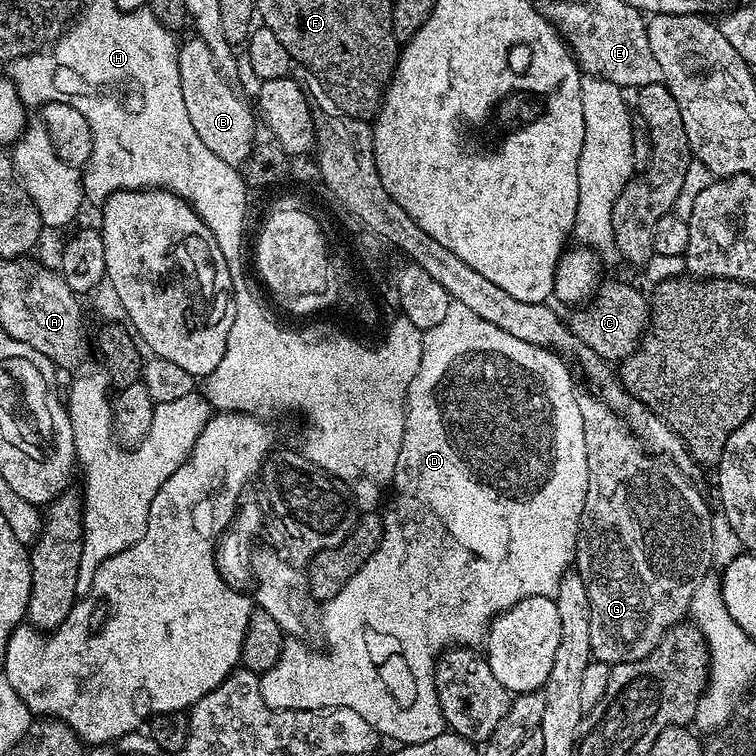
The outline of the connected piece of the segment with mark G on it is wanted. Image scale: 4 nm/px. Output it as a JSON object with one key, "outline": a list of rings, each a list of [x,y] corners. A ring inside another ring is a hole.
{"outline":[[[595,395],[580,396],[580,409],[584,419],[586,434],[586,462],[588,463],[588,489],[586,502],[580,515],[580,531],[576,533],[576,544],[580,548],[580,558],[574,563],[575,571],[579,572],[582,582],[586,582],[586,594],[590,594],[590,650],[592,660],[600,660],[609,666],[625,664],[646,658],[662,642],[662,638],[676,624],[681,623],[689,615],[694,598],[694,590],[704,580],[700,574],[700,564],[704,564],[704,556],[708,555],[708,547],[714,544],[712,537],[712,512],[704,501],[704,496],[691,484],[689,477],[678,466],[667,458],[661,458],[651,451],[645,450],[637,440],[628,423],[619,412],[613,410],[603,398]]]}

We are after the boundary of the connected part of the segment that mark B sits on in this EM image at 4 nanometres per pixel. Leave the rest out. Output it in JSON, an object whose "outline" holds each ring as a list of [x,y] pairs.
{"outline":[[[199,38],[191,39],[179,45],[178,54],[178,78],[182,82],[182,102],[186,102],[186,114],[190,114],[194,130],[198,130],[198,138],[206,142],[206,150],[218,154],[222,162],[233,166],[243,165],[257,139],[252,112],[243,104],[245,101],[238,95],[237,89],[224,80],[216,69],[210,46]]]}

